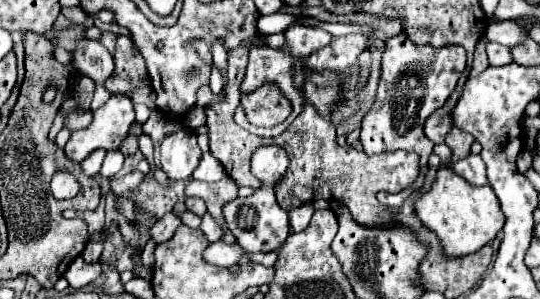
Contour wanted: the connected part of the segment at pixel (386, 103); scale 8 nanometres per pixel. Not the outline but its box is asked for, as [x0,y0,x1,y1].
[361,31,465,208]

